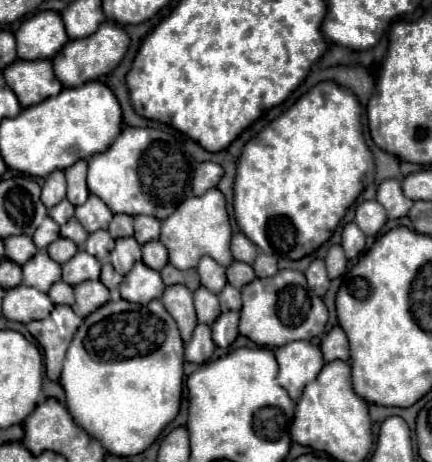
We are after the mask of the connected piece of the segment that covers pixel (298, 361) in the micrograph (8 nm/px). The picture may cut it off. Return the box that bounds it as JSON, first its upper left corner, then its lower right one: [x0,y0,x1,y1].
[276,340,324,402]

